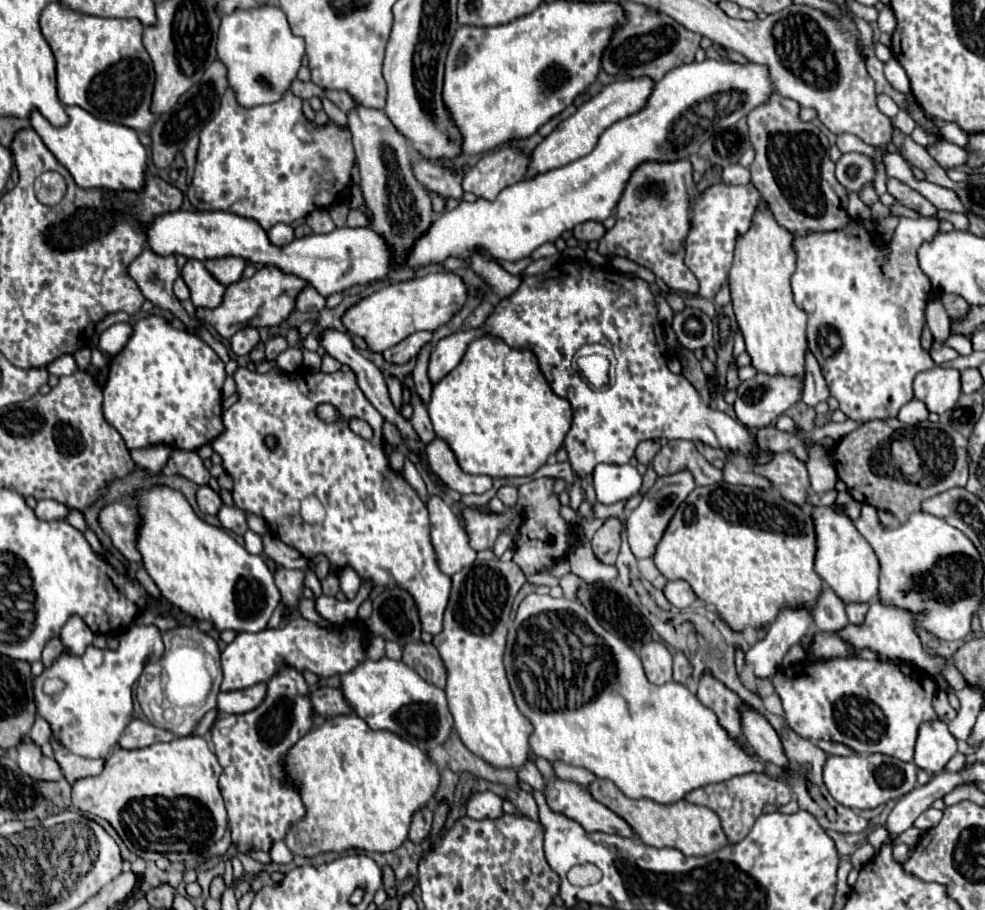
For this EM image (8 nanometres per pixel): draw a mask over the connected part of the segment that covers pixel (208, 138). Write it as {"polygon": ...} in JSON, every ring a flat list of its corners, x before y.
{"polygon":[[227,89,217,115,201,129,195,173,187,197,197,211,227,211,255,219,261,227,265,227,265,231,269,231,277,223,291,225,295,219,307,217,315,209,345,201,353,163,355,153,351,133,335,127,333,123,323,129,309,123,301,111,301,99,293,93,285,93,279,103,243,109,235,101,235,93]]}

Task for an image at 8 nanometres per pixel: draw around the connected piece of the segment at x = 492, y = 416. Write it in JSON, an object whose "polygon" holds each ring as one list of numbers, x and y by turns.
{"polygon":[[483,335,469,343,461,363,437,385,433,385,427,411,437,437,451,447,459,467,465,473,489,477,533,475,551,455,559,451,573,419,569,401,553,393,539,369,537,357,529,349,509,347,501,337,495,335]]}

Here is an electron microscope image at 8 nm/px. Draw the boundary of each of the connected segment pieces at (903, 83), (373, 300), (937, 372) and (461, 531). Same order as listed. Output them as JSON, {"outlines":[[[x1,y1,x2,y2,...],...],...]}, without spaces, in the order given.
{"outlines":[[[895,59,885,63,885,77,887,77,887,81,891,83,891,87,895,91,901,91,901,93,909,91,909,79,907,79,903,67]],[[451,271,429,273,419,279,389,285,351,307,343,315,343,323,349,333,359,335,367,341,371,351,385,351,417,331,437,331,453,319,453,315,467,303,467,285]],[[933,367,931,371,923,371,915,377,913,391,931,413,941,415,949,411,961,395,959,371,949,367]],[[437,495,429,497,427,509,431,517,431,541,437,551,441,571,445,575,455,575,457,571,473,565,477,551,469,545,469,535,459,515]]]}

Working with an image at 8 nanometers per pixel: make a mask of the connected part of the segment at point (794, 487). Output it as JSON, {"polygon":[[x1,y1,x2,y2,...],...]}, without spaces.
{"polygon":[[777,453,769,465,757,465,755,473,767,477,785,499,805,507,805,495,809,487,809,477,805,463,795,459,791,453]]}

